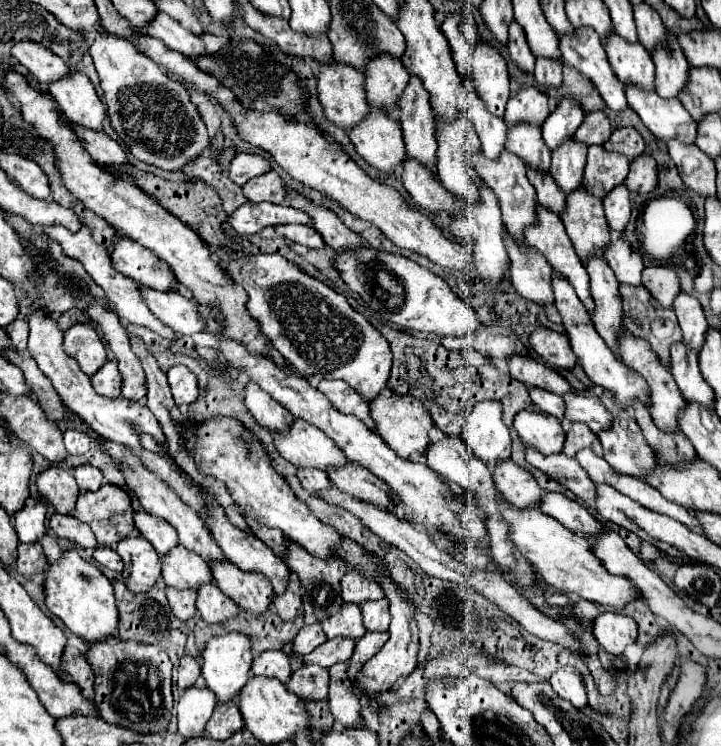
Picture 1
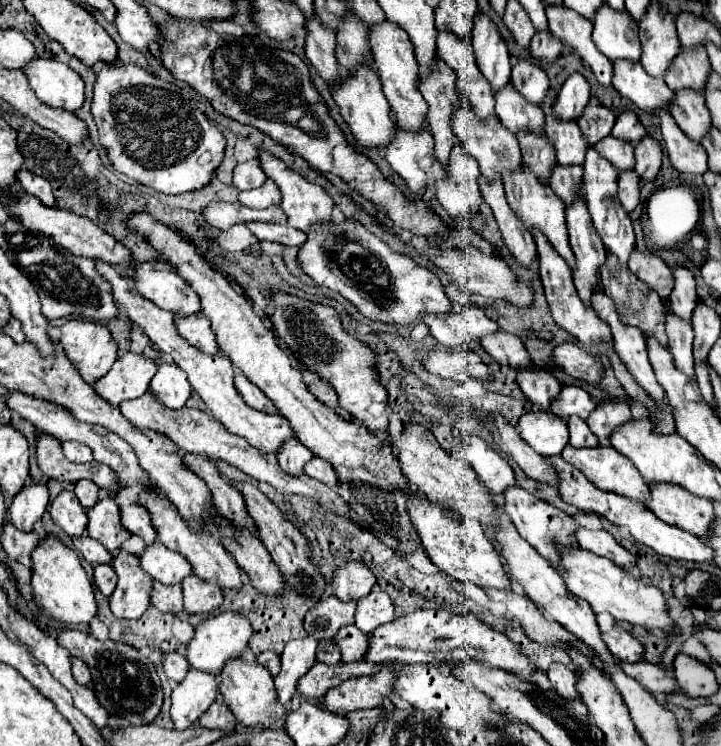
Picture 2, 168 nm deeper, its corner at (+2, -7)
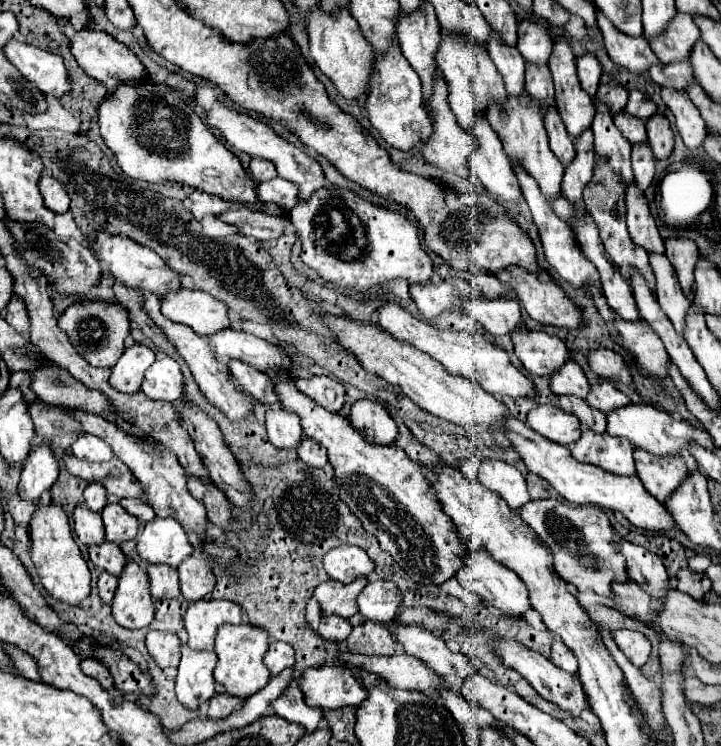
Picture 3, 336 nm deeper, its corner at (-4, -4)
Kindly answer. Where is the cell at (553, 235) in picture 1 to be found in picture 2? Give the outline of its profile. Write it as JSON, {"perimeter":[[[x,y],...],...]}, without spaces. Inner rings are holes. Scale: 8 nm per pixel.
{"perimeter":[[[524,166],[520,170],[516,170],[516,172],[506,172],[504,174],[504,190],[506,190],[506,200],[508,200],[510,208],[514,210],[514,214],[518,216],[518,220],[524,224],[524,228],[528,232],[540,230],[548,238],[548,242],[552,244],[552,248],[574,270],[576,268],[576,258],[574,258],[574,252],[572,252],[572,248],[568,244],[564,204],[560,204],[560,200],[556,200],[556,196],[552,196],[552,190],[550,188],[540,188],[540,184],[536,184],[536,176],[532,176],[528,172],[528,168],[524,168]]]}

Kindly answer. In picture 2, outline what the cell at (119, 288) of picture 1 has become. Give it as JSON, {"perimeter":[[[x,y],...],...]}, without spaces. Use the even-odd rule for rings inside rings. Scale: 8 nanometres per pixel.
{"perimeter":[[[94,260],[96,264],[96,270],[98,274],[110,282],[112,286],[112,294],[114,294],[114,300],[120,308],[124,308],[124,312],[128,314],[128,318],[152,340],[152,344],[164,352],[164,354],[170,354],[174,364],[178,364],[186,374],[188,374],[188,382],[192,384],[192,388],[200,394],[200,398],[206,402],[208,406],[208,412],[220,420],[228,432],[236,434],[236,436],[242,436],[246,438],[256,450],[260,450],[262,454],[278,454],[280,448],[290,440],[290,438],[296,438],[294,430],[290,428],[288,420],[280,414],[266,414],[266,412],[258,412],[254,408],[250,408],[242,396],[236,392],[236,386],[232,384],[234,382],[234,368],[232,368],[232,362],[228,360],[228,356],[224,354],[206,354],[206,352],[200,352],[198,348],[194,348],[192,344],[188,344],[174,328],[174,320],[172,320],[172,312],[168,310],[162,310],[158,308],[154,302],[142,298],[134,284],[120,276],[110,264],[102,262],[102,260]]]}

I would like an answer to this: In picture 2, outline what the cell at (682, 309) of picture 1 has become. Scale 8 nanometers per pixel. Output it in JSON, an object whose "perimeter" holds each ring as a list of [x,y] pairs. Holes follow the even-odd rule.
{"perimeter":[[[676,268],[674,280],[676,280],[676,284],[674,284],[674,290],[670,294],[670,308],[678,318],[692,324],[692,314],[694,314],[694,308],[698,302],[694,276],[686,268]]]}

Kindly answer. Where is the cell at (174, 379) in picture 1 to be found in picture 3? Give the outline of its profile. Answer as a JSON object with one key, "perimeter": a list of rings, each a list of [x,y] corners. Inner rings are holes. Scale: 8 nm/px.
{"perimeter":[[[158,357],[146,371],[142,381],[142,393],[158,401],[176,401],[184,395],[184,377],[180,365],[170,357]]]}

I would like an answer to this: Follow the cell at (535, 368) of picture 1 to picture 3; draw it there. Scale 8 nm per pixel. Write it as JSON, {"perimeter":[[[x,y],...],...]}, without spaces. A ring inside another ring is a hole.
{"perimeter":[[[478,291],[472,293],[472,297],[468,299],[462,299],[464,307],[474,315],[478,317],[484,325],[488,325],[486,329],[492,333],[492,335],[506,335],[506,333],[512,333],[514,327],[522,325],[520,321],[520,305],[516,299],[484,299]]]}

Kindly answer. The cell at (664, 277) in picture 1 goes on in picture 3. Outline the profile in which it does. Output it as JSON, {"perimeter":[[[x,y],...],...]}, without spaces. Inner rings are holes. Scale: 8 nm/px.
{"perimeter":[[[634,181],[626,191],[626,205],[628,205],[628,231],[632,241],[636,241],[636,245],[640,247],[646,247],[648,251],[664,253],[664,241],[658,233],[656,219],[650,213],[648,199]]]}

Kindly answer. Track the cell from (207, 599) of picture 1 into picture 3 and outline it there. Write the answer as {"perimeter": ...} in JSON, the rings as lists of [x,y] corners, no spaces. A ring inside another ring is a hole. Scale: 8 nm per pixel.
{"perimeter":[[[196,555],[186,557],[182,565],[178,565],[178,573],[180,573],[180,591],[190,603],[208,597],[216,585],[216,577],[212,573],[210,563]]]}

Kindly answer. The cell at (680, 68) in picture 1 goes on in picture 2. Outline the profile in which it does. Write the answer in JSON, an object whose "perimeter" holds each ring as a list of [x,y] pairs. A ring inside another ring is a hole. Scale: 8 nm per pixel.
{"perimeter":[[[650,4],[644,24],[640,24],[640,42],[644,50],[640,64],[650,76],[664,80],[670,64],[680,54],[674,18],[668,16],[668,12],[660,12],[660,8],[652,8]]]}

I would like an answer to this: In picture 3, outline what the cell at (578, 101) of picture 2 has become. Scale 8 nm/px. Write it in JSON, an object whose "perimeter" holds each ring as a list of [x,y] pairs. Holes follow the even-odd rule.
{"perimeter":[[[584,53],[578,57],[578,79],[582,83],[582,89],[588,91],[590,97],[596,95],[596,89],[598,89],[598,83],[600,83],[600,73],[602,73],[602,67],[596,59],[594,53]]]}

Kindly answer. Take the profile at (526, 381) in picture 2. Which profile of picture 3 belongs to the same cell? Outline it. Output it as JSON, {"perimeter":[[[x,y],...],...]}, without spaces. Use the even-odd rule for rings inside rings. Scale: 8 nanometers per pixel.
{"perimeter":[[[524,327],[512,333],[514,353],[532,375],[552,375],[554,369],[568,359],[564,341],[544,331],[528,331]]]}

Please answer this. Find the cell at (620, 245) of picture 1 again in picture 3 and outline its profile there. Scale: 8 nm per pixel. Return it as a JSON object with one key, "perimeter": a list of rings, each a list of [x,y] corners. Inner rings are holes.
{"perimeter":[[[606,103],[596,105],[594,121],[592,121],[592,131],[594,131],[594,149],[596,155],[604,155],[608,159],[608,165],[618,169],[624,177],[624,185],[630,185],[632,175],[632,165],[630,165],[630,153],[632,145],[630,141],[616,129],[612,121],[610,107]]]}

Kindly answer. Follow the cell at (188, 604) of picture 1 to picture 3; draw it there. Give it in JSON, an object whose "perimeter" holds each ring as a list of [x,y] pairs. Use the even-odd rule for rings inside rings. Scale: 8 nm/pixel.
{"perimeter":[[[148,563],[146,573],[150,577],[150,591],[152,591],[154,601],[158,601],[158,599],[176,599],[180,595],[178,571],[174,567]]]}

